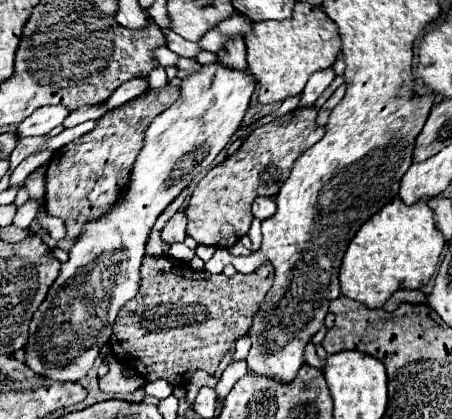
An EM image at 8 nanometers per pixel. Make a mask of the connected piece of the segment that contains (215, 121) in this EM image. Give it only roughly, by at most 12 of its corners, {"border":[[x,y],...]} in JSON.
{"border":[[219,61],[155,117],[83,227],[25,365],[89,373],[163,209],[233,141],[257,81]]}

